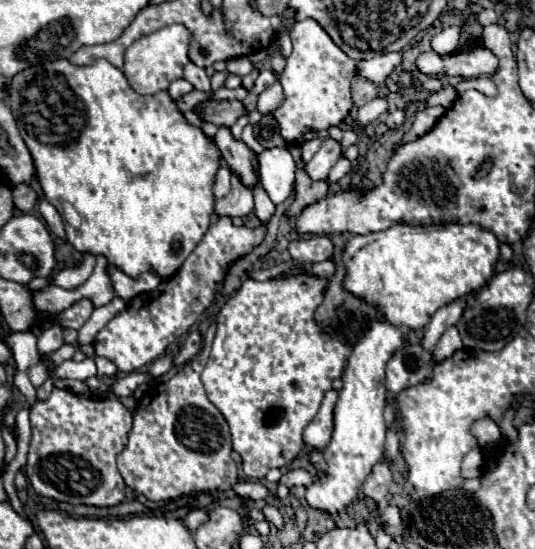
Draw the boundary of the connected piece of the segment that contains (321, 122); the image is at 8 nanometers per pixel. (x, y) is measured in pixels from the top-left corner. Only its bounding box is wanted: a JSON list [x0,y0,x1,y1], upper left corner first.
[273,19,357,143]

